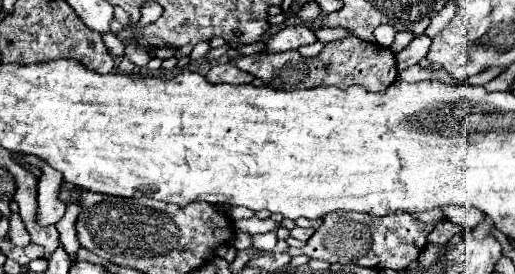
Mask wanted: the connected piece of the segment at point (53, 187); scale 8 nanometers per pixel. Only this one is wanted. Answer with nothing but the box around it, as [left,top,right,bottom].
[24,158,66,226]

